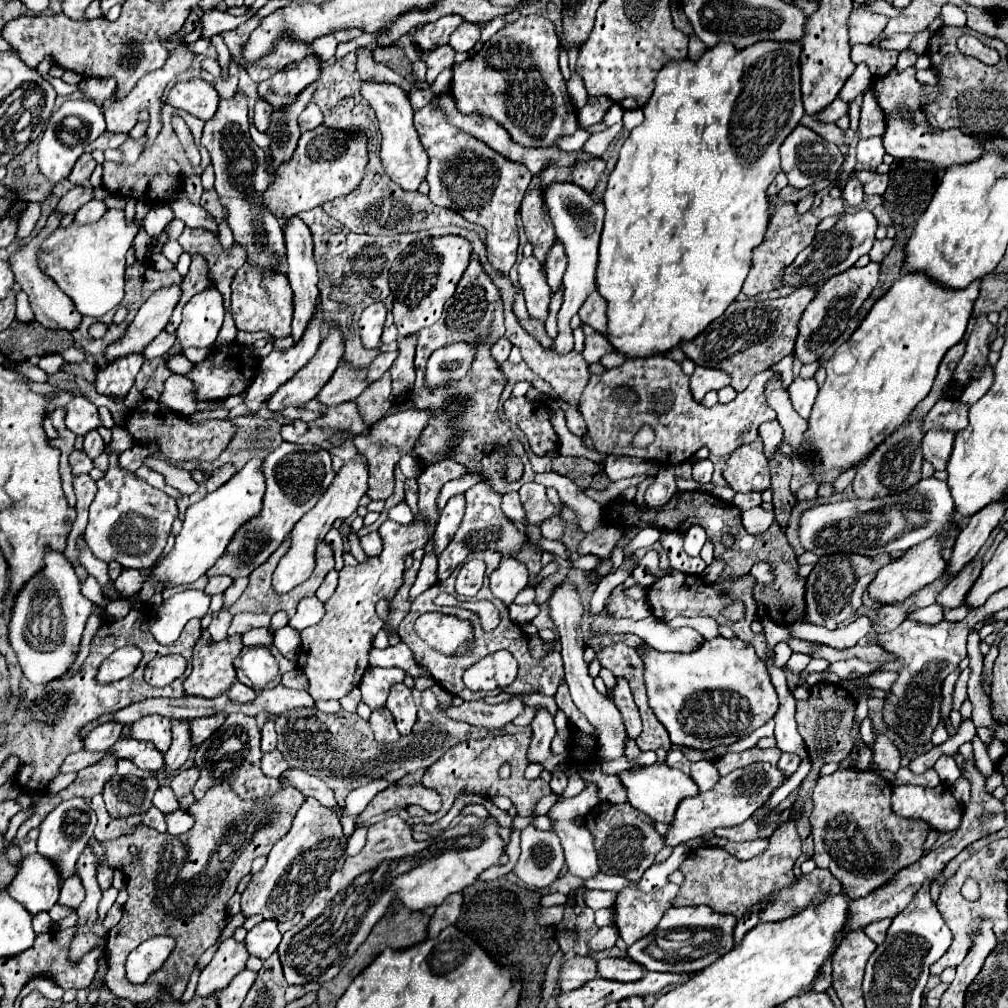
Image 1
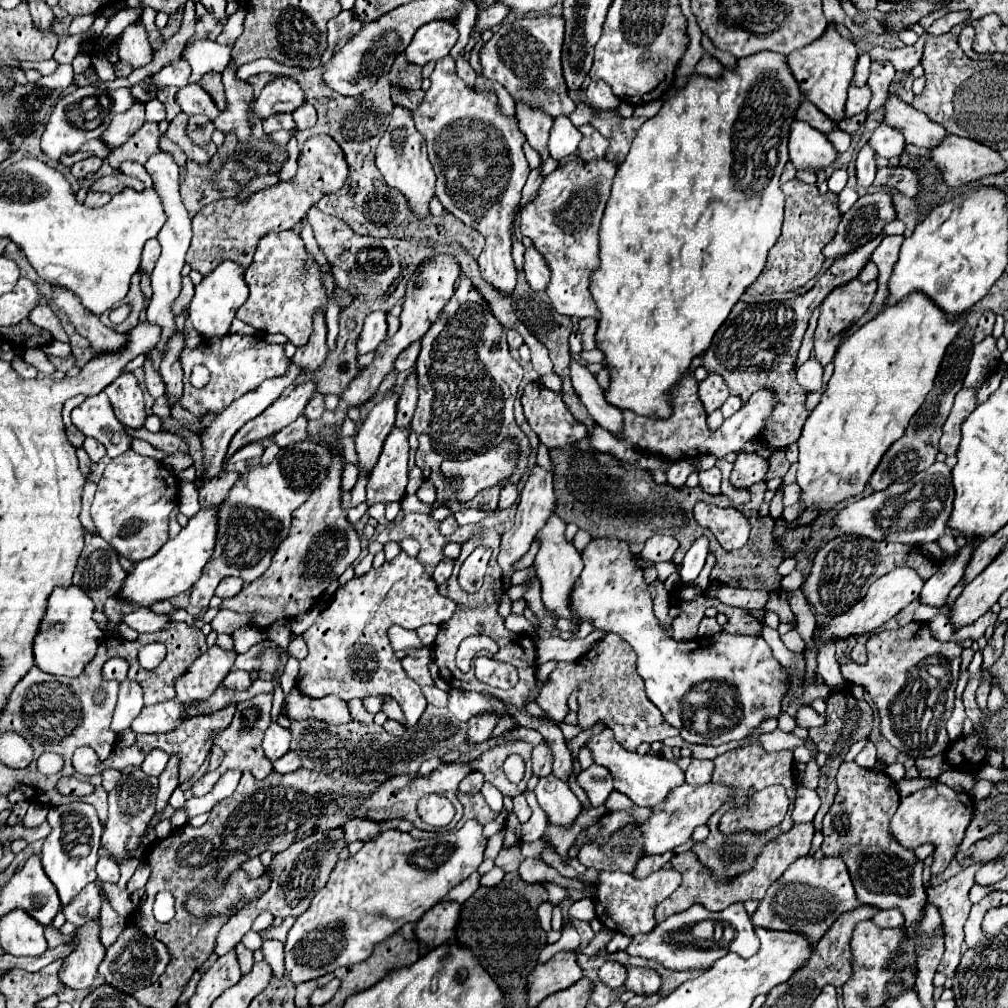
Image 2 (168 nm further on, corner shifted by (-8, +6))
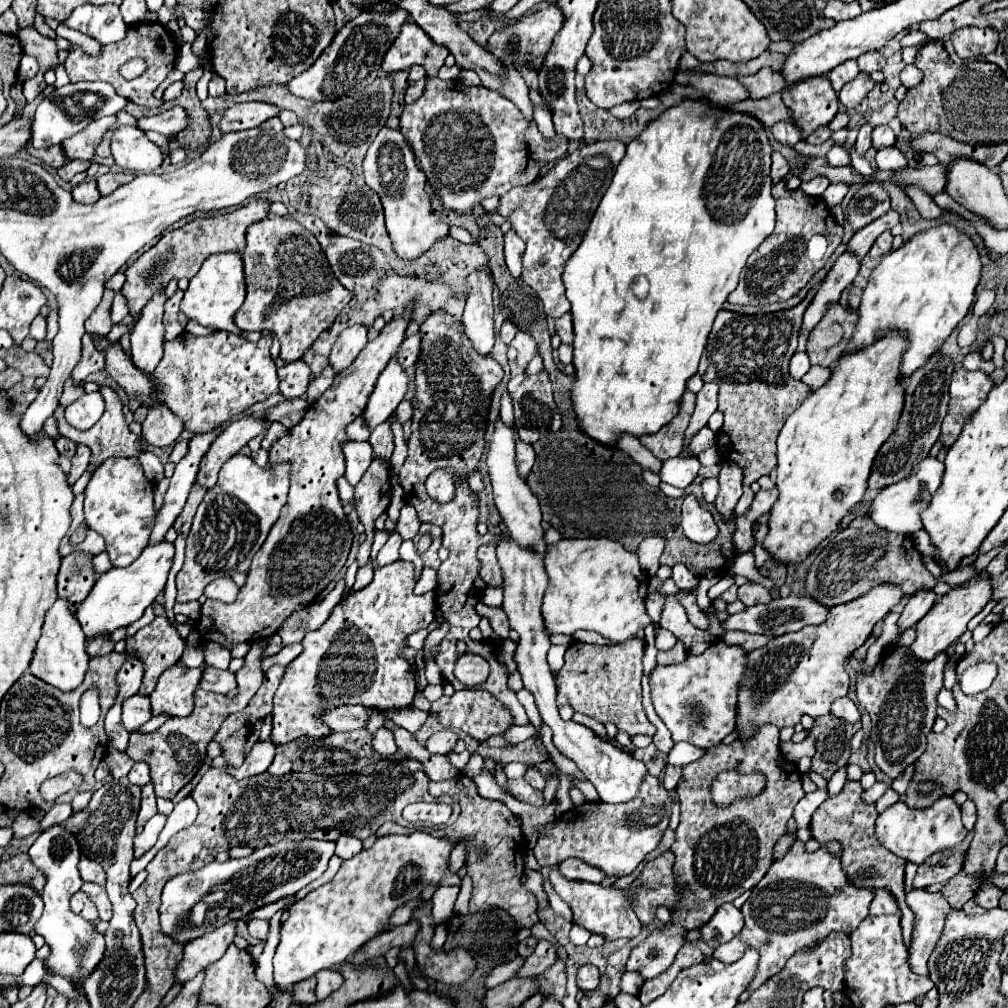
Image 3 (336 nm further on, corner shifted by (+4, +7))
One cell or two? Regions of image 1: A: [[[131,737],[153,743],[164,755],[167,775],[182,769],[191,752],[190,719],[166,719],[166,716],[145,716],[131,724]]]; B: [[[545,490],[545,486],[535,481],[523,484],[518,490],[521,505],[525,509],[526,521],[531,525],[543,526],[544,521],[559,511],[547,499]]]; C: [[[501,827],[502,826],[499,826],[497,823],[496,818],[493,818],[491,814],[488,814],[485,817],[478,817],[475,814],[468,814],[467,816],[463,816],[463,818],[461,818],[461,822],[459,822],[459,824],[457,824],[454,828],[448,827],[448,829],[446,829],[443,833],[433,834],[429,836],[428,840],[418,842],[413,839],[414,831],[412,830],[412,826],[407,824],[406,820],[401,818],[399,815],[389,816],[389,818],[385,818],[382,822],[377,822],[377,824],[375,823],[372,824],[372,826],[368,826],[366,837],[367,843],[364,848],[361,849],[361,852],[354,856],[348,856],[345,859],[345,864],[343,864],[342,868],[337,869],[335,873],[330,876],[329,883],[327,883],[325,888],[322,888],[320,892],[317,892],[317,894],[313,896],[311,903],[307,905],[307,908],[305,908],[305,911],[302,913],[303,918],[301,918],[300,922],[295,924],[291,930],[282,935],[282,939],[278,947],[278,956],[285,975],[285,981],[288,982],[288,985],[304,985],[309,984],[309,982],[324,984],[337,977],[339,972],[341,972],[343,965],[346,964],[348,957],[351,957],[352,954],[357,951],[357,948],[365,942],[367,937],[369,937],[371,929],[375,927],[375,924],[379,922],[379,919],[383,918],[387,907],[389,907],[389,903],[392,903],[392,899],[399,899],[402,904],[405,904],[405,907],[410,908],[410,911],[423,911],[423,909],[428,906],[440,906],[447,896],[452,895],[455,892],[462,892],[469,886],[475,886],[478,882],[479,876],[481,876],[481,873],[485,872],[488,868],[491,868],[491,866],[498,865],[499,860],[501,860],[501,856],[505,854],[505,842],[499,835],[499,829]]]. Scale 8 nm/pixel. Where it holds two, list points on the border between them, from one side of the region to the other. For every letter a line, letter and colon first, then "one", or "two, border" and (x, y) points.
A: two, border (170, 719), (171, 740), (164, 755)
B: one
C: one

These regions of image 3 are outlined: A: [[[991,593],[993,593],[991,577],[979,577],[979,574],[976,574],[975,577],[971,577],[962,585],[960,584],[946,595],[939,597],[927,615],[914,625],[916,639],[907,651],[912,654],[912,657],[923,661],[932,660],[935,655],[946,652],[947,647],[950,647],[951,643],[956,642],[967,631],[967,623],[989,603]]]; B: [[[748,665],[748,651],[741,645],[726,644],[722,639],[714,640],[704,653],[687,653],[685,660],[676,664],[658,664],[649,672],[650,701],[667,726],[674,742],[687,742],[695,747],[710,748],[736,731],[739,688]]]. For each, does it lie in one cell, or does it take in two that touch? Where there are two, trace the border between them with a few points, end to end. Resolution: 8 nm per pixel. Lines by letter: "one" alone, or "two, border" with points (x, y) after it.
A: one
B: one

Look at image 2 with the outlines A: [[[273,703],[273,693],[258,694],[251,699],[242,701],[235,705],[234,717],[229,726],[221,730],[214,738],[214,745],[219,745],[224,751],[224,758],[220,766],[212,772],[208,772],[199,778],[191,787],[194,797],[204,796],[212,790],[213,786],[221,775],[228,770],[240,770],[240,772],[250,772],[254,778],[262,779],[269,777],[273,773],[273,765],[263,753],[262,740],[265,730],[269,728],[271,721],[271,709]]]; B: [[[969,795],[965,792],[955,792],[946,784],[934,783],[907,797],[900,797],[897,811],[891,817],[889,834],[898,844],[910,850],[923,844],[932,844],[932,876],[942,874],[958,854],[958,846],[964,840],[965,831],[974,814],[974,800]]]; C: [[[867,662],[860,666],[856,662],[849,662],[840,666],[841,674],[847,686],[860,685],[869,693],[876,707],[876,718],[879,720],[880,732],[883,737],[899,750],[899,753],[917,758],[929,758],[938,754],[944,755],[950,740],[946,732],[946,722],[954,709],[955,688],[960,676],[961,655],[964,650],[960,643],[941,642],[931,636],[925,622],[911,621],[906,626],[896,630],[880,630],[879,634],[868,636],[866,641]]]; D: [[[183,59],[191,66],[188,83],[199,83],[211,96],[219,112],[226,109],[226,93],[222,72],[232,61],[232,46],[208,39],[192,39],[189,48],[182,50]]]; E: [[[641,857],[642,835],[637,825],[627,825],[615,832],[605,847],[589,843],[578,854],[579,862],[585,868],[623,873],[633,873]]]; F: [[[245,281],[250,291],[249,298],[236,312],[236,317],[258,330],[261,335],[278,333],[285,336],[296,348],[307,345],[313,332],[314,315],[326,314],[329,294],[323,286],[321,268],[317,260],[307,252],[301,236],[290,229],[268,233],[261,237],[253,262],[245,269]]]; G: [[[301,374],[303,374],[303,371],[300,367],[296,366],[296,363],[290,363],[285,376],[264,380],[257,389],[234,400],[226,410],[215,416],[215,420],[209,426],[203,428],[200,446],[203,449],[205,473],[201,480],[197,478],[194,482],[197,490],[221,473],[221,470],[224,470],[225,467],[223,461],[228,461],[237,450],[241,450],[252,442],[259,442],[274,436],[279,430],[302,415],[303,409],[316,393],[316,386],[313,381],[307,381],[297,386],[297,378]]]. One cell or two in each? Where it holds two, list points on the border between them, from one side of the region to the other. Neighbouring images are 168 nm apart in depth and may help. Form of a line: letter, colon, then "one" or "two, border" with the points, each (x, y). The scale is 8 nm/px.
A: one
B: one
C: one
D: two, border (221, 73), (213, 70), (209, 71), (200, 78), (199, 82)
E: one
F: one
G: two, border (296, 385), (278, 396), (261, 413), (249, 419), (232, 436), (224, 459)

